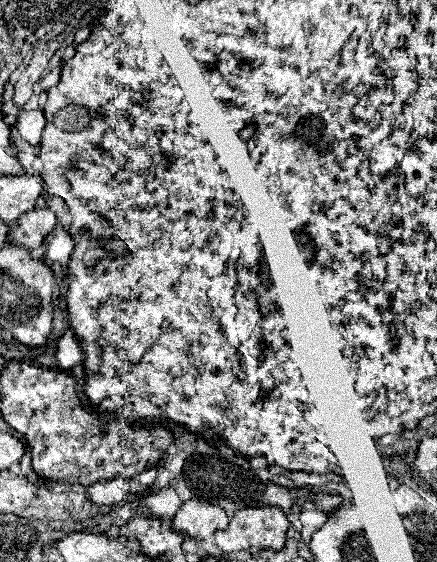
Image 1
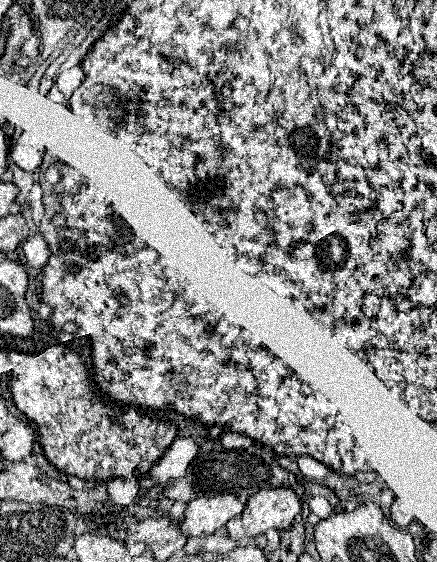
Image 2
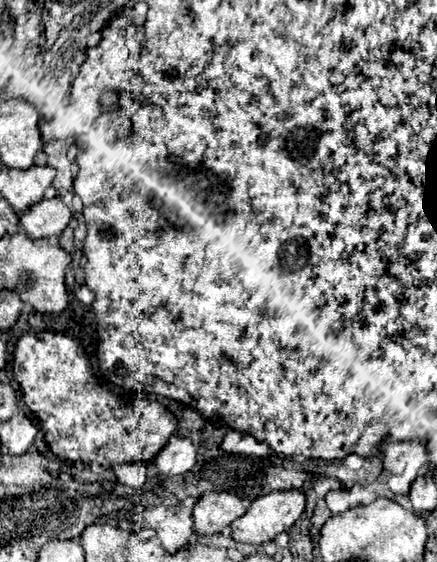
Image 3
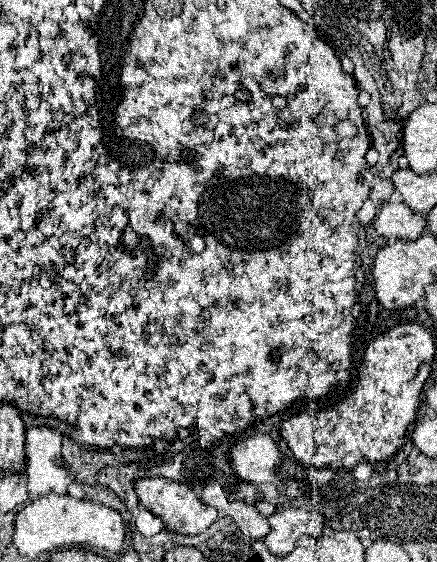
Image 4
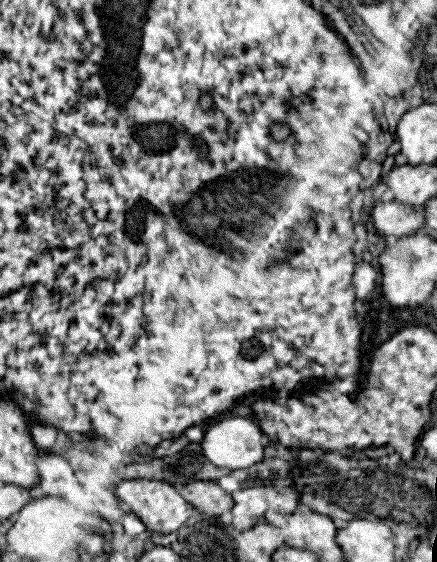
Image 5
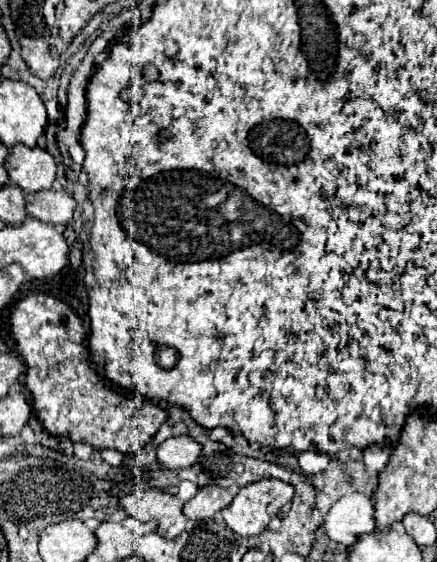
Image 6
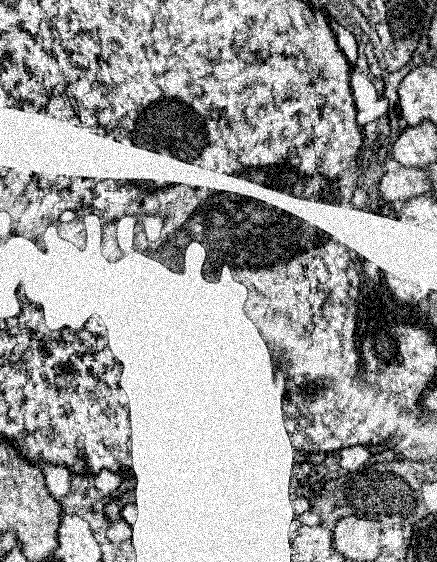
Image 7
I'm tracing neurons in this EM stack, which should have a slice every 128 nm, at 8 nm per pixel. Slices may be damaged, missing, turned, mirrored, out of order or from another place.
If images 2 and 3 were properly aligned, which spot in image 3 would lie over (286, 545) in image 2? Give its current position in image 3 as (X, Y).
(291, 550)

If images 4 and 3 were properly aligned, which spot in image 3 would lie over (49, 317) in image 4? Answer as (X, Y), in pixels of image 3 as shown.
(376, 325)

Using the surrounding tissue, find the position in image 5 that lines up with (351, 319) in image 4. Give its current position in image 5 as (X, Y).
(355, 329)

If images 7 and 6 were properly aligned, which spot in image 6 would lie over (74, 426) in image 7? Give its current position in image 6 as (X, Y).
(349, 404)

